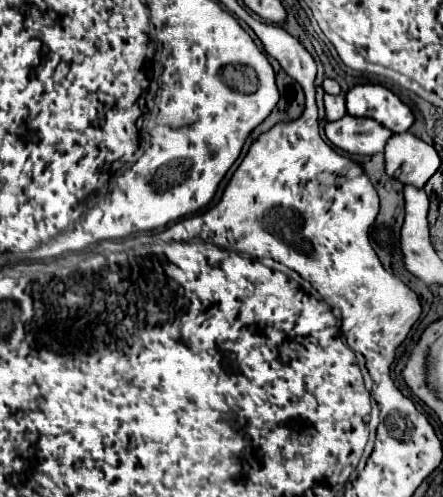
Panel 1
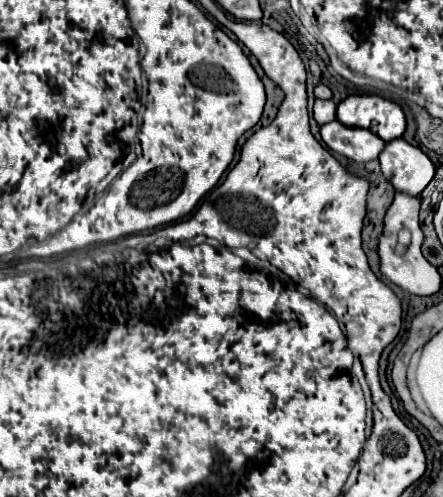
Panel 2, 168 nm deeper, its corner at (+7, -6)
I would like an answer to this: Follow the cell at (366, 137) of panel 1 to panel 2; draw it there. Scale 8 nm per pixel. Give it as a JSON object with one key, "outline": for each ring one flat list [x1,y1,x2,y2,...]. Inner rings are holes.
{"outline":[[338,120,320,126,320,136,332,152,338,152,354,162,370,162,378,158,384,148,384,140,376,134,360,128,348,128]]}

